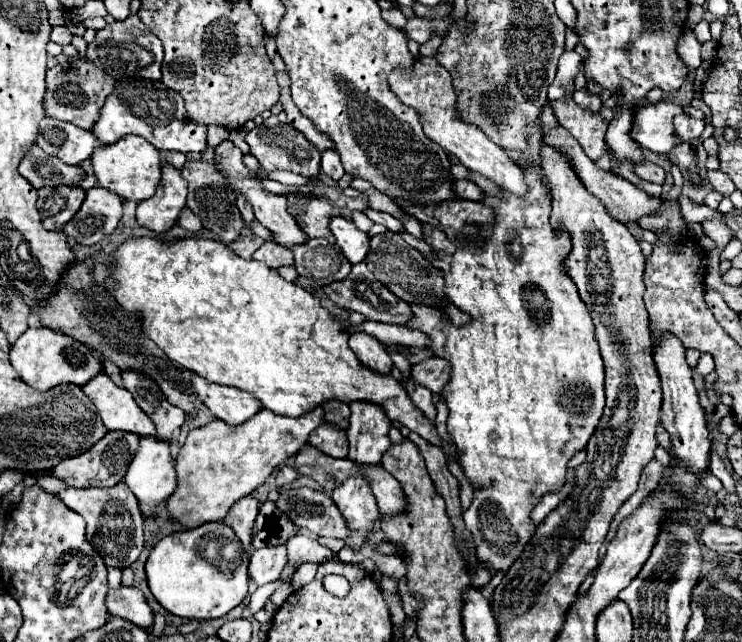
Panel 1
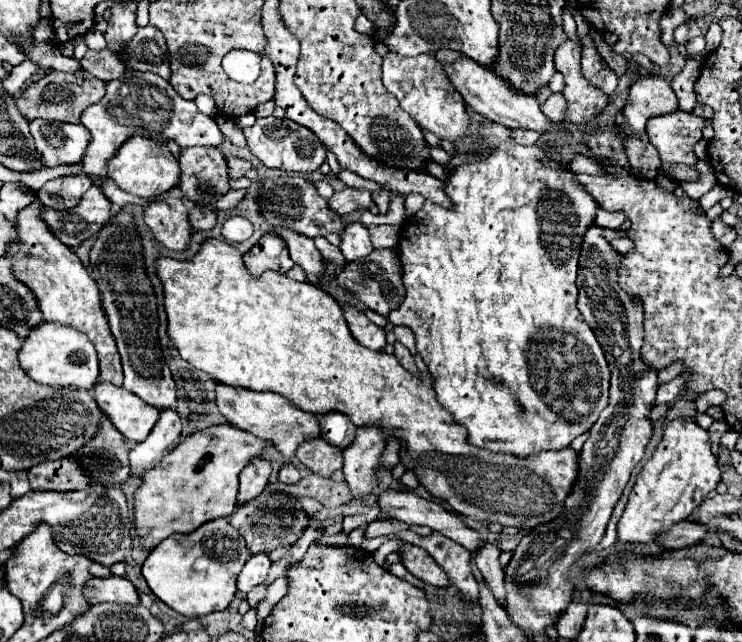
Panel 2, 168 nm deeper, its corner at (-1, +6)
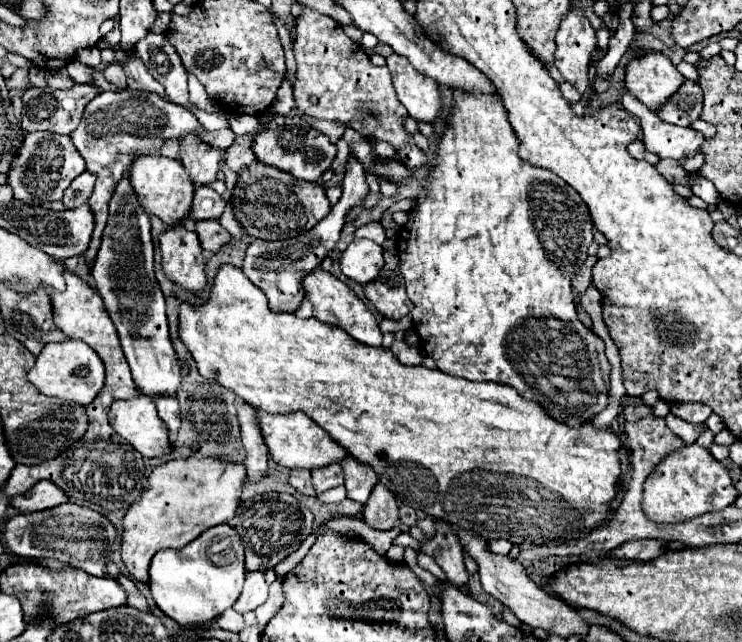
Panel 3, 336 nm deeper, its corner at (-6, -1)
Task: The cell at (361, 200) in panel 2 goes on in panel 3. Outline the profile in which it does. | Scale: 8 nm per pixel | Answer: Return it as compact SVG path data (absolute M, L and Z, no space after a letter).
M350 152L348 162L346 162L346 176L342 182L342 196L332 206L330 214L324 220L320 220L310 232L300 234L298 238L288 238L280 242L252 240L252 244L246 250L242 272L248 276L248 280L254 286L258 286L266 294L272 312L296 312L300 308L302 300L306 298L302 278L310 274L312 270L316 270L322 264L322 260L328 256L328 252L336 246L348 210L352 206L358 206L366 194L368 194L368 184L364 178L364 166Z

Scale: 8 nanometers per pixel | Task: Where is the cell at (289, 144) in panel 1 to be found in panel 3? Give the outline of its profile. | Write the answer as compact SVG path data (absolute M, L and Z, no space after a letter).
M278 126L268 128L256 134L254 146L252 146L256 158L268 166L274 166L278 170L290 172L298 180L318 180L330 166L336 156L336 146L330 142L330 138L316 128L300 128L300 126Z

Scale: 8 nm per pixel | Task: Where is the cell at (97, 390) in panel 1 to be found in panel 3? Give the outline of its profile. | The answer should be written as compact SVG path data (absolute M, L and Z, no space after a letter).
M138 396L130 400L118 400L110 408L110 426L128 442L132 444L144 458L162 458L164 454L172 452L172 442L168 440L168 426L158 418L154 400L148 396Z

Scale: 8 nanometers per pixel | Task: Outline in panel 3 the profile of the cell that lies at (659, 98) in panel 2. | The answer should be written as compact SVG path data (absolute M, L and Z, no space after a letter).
M646 52L626 64L626 88L650 110L656 110L678 90L684 76L662 52Z

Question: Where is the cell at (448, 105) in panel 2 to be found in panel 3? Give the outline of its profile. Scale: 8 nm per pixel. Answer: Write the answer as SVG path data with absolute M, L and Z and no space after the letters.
M400 54L388 56L386 62L400 104L414 120L424 120L428 124L434 122L436 114L440 112L440 94L436 82L416 72L410 62Z

